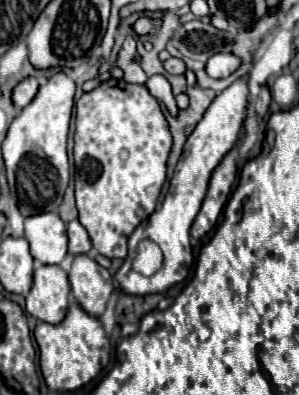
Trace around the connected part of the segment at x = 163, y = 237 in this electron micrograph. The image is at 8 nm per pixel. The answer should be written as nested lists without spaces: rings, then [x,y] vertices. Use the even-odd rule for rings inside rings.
[[[238,78],[234,84],[230,84],[226,90],[222,90],[212,104],[208,106],[208,110],[204,112],[202,120],[196,124],[196,128],[192,130],[192,134],[188,136],[182,156],[176,164],[174,176],[170,180],[170,190],[162,202],[160,212],[154,212],[148,220],[144,220],[130,236],[128,240],[128,256],[122,262],[122,266],[116,272],[116,280],[118,286],[124,294],[134,294],[134,296],[146,296],[146,294],[156,294],[156,292],[164,292],[170,286],[182,282],[188,278],[194,256],[192,256],[192,246],[190,246],[190,226],[192,220],[196,218],[200,204],[206,196],[206,188],[210,182],[210,174],[214,172],[214,168],[220,164],[220,160],[224,158],[224,154],[236,144],[240,130],[242,130],[242,122],[244,122],[244,112],[248,106],[248,80],[246,78]],[[140,240],[152,240],[160,246],[160,250],[164,252],[164,266],[154,274],[154,276],[142,276],[140,272],[132,270],[132,262],[136,256],[136,246]]]

